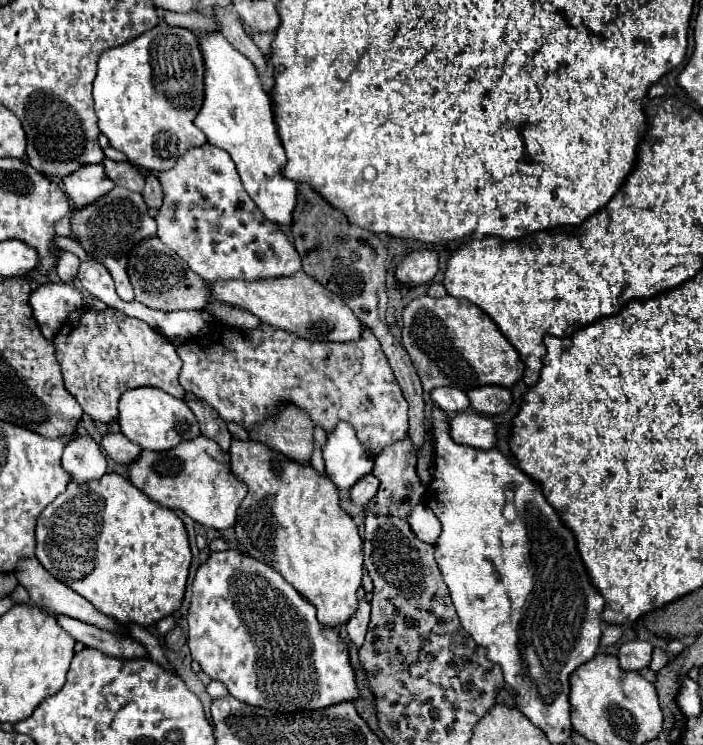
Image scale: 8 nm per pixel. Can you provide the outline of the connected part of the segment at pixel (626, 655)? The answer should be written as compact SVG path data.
M626 641L618 651L618 661L624 671L640 671L650 665L652 645L648 641Z

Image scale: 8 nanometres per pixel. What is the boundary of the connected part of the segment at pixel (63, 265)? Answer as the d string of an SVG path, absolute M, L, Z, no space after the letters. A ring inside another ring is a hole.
M62 257L60 261L58 261L58 265L56 265L56 271L58 271L58 275L60 275L60 279L62 281L72 281L74 277L76 277L76 271L78 271L78 263L80 263L80 259L78 257Z

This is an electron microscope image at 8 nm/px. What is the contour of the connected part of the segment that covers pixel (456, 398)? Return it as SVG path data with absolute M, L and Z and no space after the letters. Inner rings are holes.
M436 387L430 391L430 399L434 401L434 405L438 405L444 411L456 413L456 411L464 411L470 407L470 401L466 399L466 393L456 389L456 387Z

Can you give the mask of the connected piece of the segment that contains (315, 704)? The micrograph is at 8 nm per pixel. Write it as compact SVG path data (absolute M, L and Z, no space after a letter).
M222 551L222 553L210 553L208 561L204 565L200 565L196 577L194 577L194 585L192 585L192 603L188 609L188 647L190 647L190 655L192 659L196 659L202 667L204 673L208 673L212 679L222 681L226 685L226 689L230 691L230 695L234 695L238 701L254 705L254 707L264 707L270 711L310 711L310 709L324 709L330 705L338 705L344 701L358 701L360 691L356 687L356 671L350 665L350 649L348 643L340 639L338 631L334 627L326 627L322 623L318 623L316 619L316 609L314 605L302 597L276 569L272 569L270 565L256 561L244 553L238 551Z

